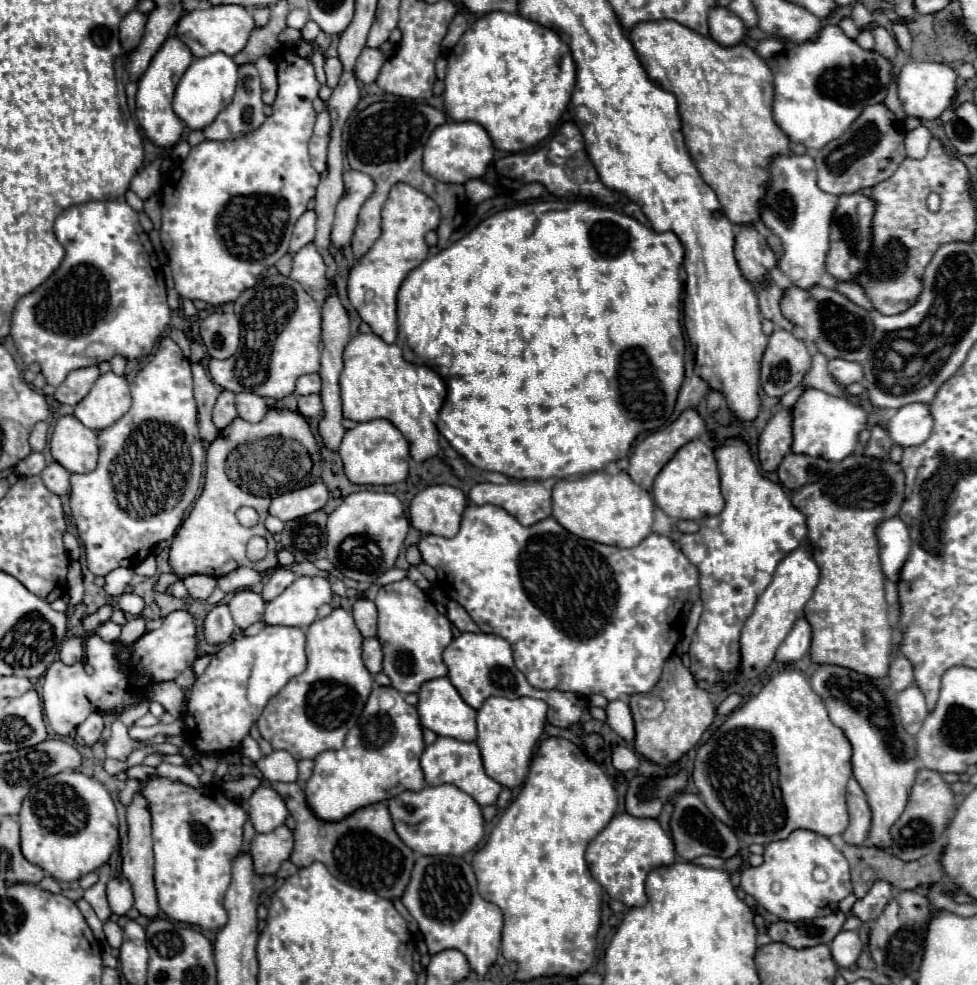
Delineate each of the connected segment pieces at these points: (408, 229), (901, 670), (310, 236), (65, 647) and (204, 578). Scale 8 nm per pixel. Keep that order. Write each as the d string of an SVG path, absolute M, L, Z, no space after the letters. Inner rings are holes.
M397 183L383 205L381 237L367 251L367 255L353 265L349 273L347 289L351 305L357 309L359 317L371 327L371 331L385 339L385 343L395 343L397 339L397 291L409 271L425 261L425 233L435 231L439 227L439 221L441 213L433 199L407 183Z
M897 657L889 667L887 679L889 679L889 685L895 691L903 691L905 687L911 687L913 685L913 667L911 667L911 663L905 657Z
M313 209L305 211L301 215L301 219L297 219L293 239L289 245L289 253L297 253L303 245L307 245L315 239L315 223L317 223L317 213Z
M81 637L65 639L65 643L61 645L61 653L59 655L61 655L61 661L67 663L67 665L79 661L81 655L83 655L83 639Z
M187 575L181 581L187 587L189 595L195 599L207 599L213 593L213 589L217 587L217 579L211 575Z

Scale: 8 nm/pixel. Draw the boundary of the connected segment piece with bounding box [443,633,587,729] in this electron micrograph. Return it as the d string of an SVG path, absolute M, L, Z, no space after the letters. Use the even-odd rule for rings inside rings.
M461 633L461 637L453 639L449 643L449 647L445 647L443 661L445 661L447 669L449 669L449 679L451 679L453 687L457 687L459 695L473 709L479 709L483 705L483 701L487 697L491 697L491 695L495 695L495 697L509 697L509 699L515 699L515 697L535 697L535 699L543 699L549 705L547 723L553 723L555 727L563 727L563 729L569 727L569 725L579 723L583 711L587 709L587 699L583 695L577 695L573 691L541 691L541 689L535 689L533 685L529 685L525 675L513 663L509 643L505 639L501 639L501 637L497 637L497 635ZM557 703L565 703L563 711L557 709Z

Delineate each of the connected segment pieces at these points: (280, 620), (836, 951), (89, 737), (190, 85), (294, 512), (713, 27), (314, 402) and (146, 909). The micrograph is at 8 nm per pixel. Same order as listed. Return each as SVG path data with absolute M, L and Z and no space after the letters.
M297 577L279 597L265 603L265 625L309 627L323 603L331 603L333 591L327 579Z
M839 931L837 939L829 943L831 955L839 967L851 967L855 965L859 953L861 953L861 941L857 931Z
M93 713L93 715L89 715L89 717L77 727L77 735L85 741L85 745L91 747L91 745L97 743L97 739L99 739L103 727L105 727L103 717L97 715L97 713Z
M213 53L209 57L193 59L193 63L189 65L189 69L185 71L175 89L173 97L175 115L191 131L203 131L205 127L209 127L209 123L213 123L213 119L217 119L217 115L221 113L221 107L225 107L225 103L233 99L233 91L237 87L237 69L239 67L233 63L233 59L227 57L225 53Z
M319 481L309 487L279 495L271 501L271 515L281 521L293 521L297 517L311 515L327 505L327 487Z
M713 7L709 11L709 35L723 47L733 47L743 43L747 27L741 19L727 11L727 7Z
M307 395L299 397L299 413L305 417L317 417L323 411L321 395Z
M139 795L133 797L131 805L127 807L127 823L129 823L129 855L123 859L123 875L131 883L133 897L135 897L135 909L139 915L147 919L155 919L159 913L157 905L157 893L153 885L153 841L151 841L151 821L149 811L145 809L147 801Z

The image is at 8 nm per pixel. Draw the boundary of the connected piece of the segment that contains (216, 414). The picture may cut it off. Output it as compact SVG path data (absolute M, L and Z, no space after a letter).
M223 391L213 409L213 423L217 429L225 429L237 417L235 395L231 391Z

